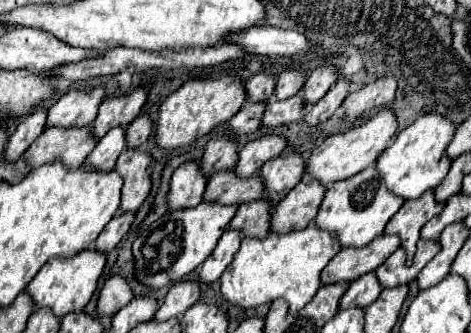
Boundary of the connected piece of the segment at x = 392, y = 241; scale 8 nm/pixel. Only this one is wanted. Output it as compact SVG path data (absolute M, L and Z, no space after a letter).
M381 234L371 242L371 246L363 248L341 248L341 252L323 268L321 282L353 282L359 276L377 270L395 250L399 248L399 236Z

